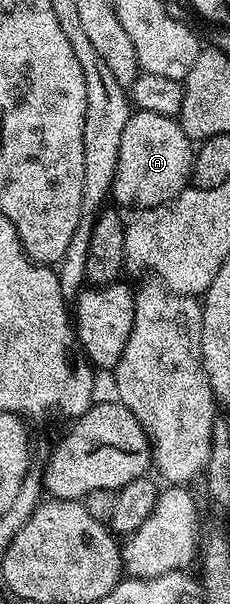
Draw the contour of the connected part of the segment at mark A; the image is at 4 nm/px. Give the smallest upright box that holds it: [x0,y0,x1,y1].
[111,111,193,209]

